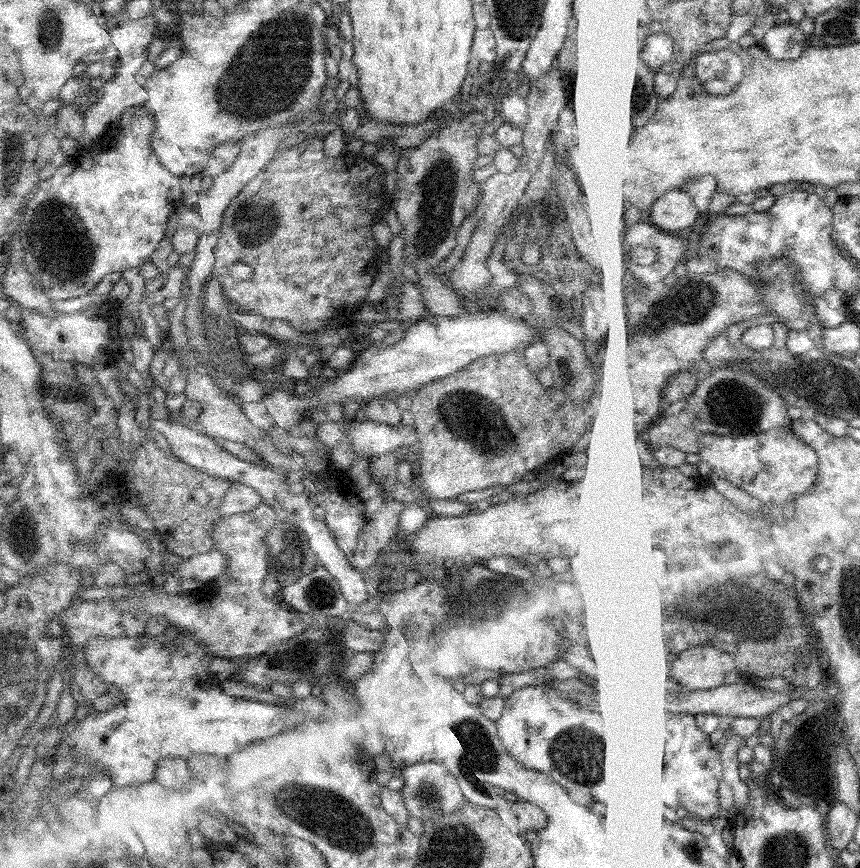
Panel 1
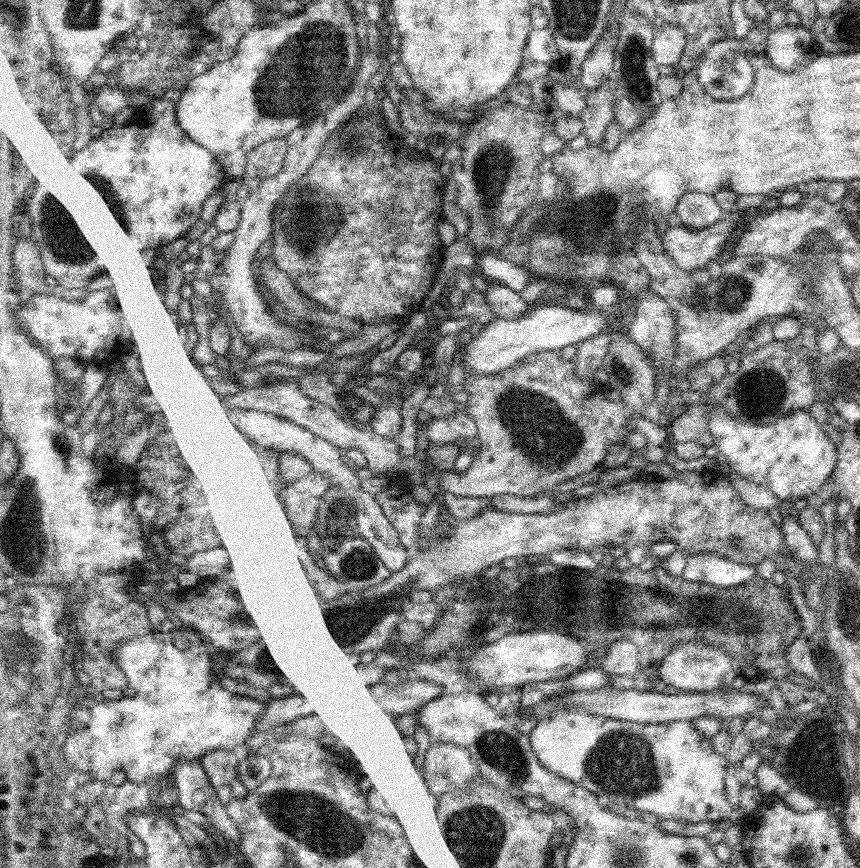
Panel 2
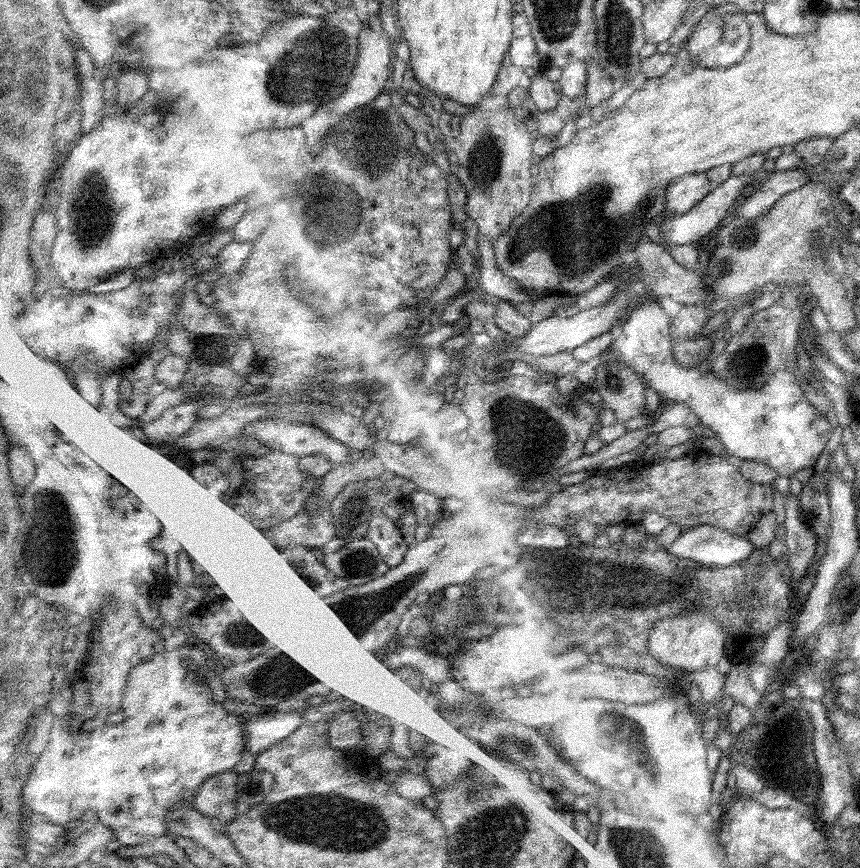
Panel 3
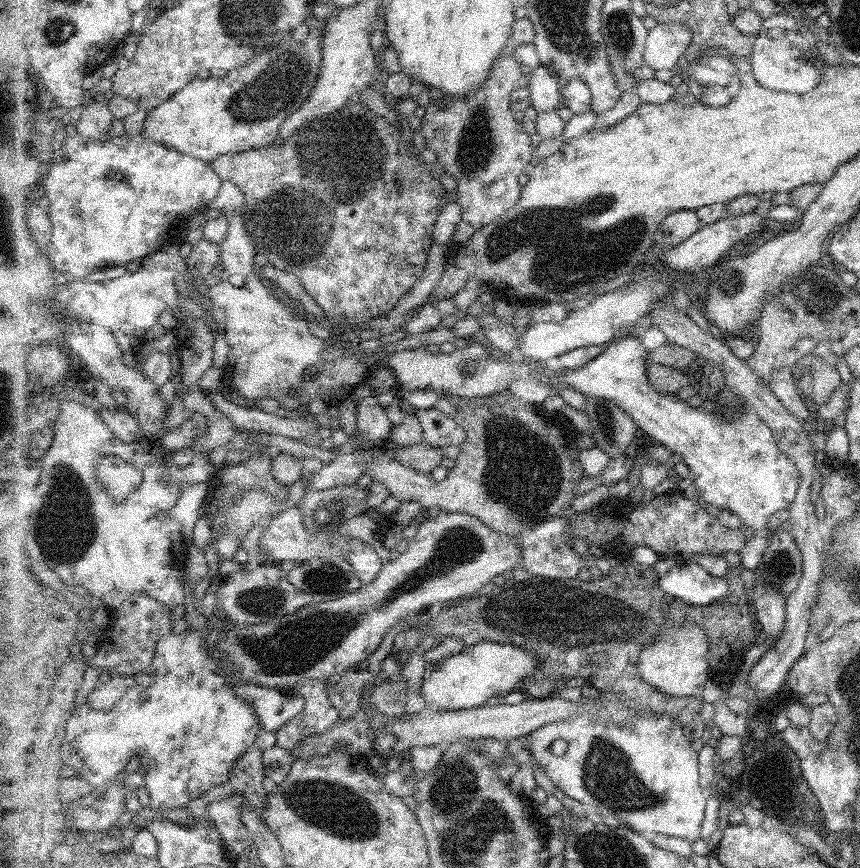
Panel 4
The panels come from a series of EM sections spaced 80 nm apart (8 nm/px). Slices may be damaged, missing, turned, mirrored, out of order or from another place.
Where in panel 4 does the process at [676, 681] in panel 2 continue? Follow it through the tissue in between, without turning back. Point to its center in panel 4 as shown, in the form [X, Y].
[678, 665]

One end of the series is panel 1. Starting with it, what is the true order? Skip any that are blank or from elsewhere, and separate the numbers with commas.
1, 2, 3, 4

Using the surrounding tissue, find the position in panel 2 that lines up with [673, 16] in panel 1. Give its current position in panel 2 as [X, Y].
[677, 20]

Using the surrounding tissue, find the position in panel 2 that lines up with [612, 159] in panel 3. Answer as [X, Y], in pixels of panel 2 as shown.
[627, 165]

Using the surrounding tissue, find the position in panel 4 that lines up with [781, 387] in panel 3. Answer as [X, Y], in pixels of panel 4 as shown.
[756, 435]

